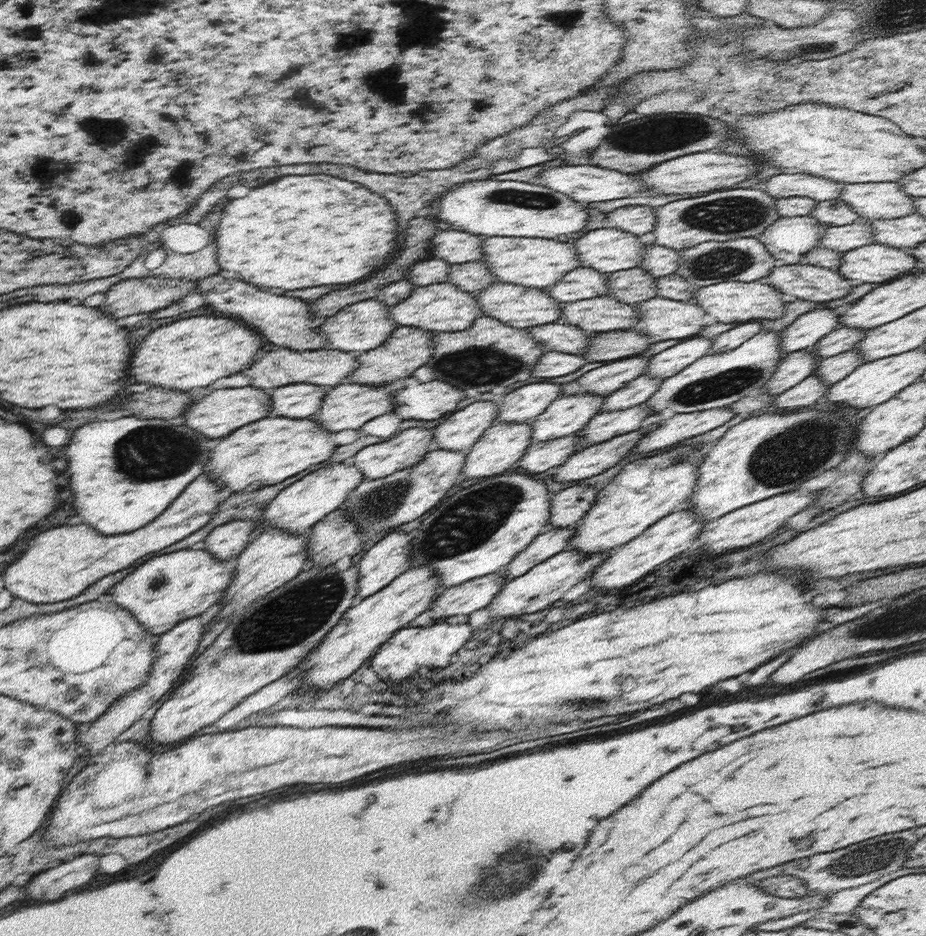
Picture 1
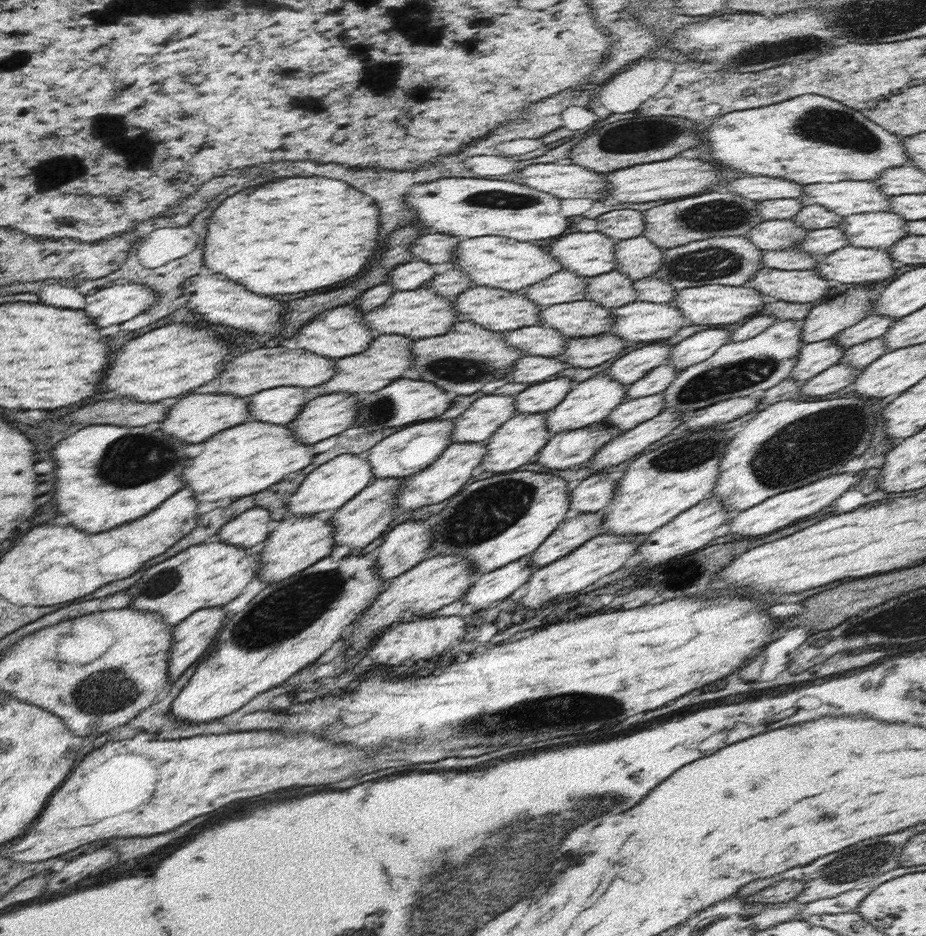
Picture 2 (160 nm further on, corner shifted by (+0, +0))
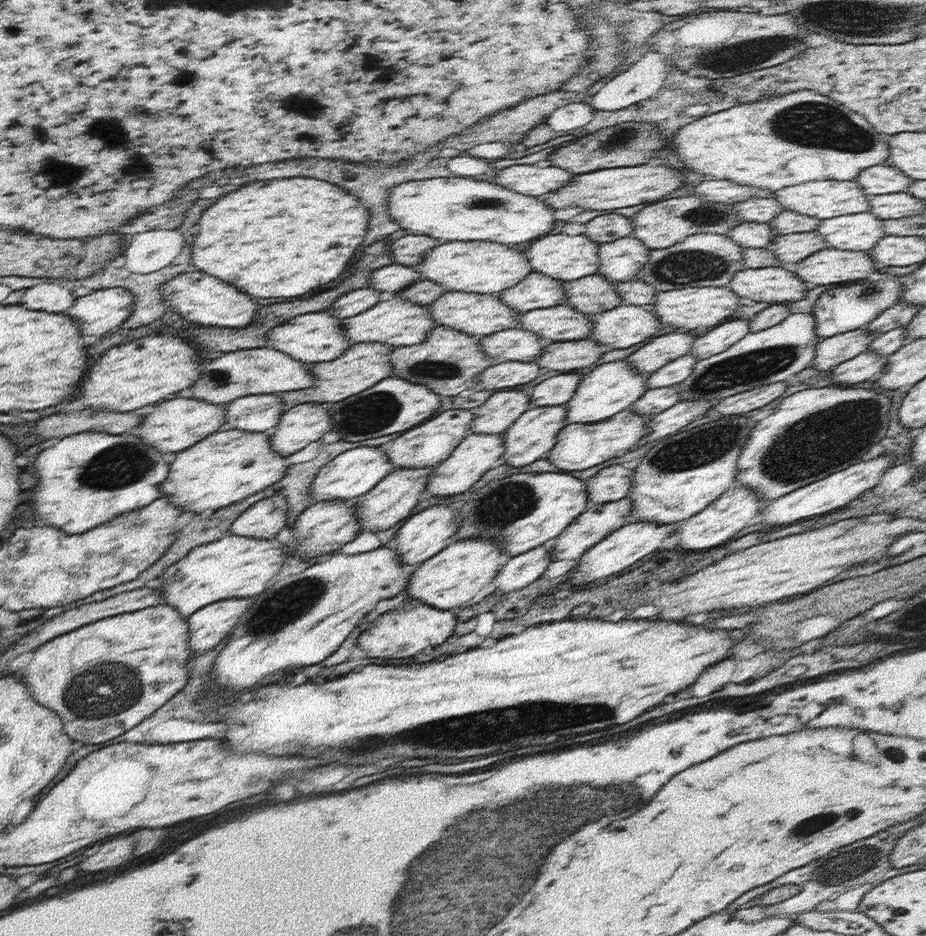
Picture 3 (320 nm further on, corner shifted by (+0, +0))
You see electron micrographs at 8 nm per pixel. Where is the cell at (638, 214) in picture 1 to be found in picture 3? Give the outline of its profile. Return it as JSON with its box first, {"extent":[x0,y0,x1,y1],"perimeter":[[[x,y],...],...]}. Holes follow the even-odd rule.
{"extent":[585,213,633,245],"perimeter":[[[607,213],[587,222],[585,233],[601,245],[628,236],[633,232],[632,223],[632,218]]]}

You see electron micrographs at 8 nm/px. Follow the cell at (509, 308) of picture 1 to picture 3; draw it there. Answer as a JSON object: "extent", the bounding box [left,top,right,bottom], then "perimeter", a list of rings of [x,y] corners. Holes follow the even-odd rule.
{"extent":[429,290,521,338],"perimeter":[[[456,290],[442,293],[429,305],[429,311],[436,325],[449,326],[478,338],[518,326],[521,315],[517,310],[506,306],[500,300],[498,293],[476,294]]]}

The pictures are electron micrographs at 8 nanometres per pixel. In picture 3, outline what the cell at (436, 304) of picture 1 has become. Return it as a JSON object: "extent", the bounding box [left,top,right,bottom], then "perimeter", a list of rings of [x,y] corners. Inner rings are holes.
{"extent":[341,293,437,347],"perimeter":[[[396,293],[390,300],[378,301],[372,308],[356,316],[343,319],[341,325],[352,345],[358,342],[383,342],[392,347],[420,344],[434,326],[437,326],[429,311],[429,306],[404,300],[401,293]]]}

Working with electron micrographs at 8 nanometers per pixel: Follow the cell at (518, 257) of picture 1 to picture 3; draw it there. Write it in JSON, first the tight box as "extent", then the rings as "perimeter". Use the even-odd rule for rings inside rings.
{"extent":[413,240,532,294],"perimeter":[[[491,240],[441,242],[440,245],[431,248],[425,254],[425,258],[413,267],[420,273],[421,279],[436,282],[446,291],[476,294],[499,294],[532,272],[525,251],[518,251],[507,244]]]}

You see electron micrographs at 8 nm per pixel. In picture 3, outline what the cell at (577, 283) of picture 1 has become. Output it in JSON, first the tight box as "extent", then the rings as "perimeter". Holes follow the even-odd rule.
{"extent":[498,271,567,313],"perimeter":[[[534,271],[498,295],[506,306],[520,313],[567,304],[563,281]]]}

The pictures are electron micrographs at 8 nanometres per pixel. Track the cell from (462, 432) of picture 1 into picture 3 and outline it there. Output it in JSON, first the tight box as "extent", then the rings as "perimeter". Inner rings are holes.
{"extent":[471,391,530,434],"perimeter":[[[529,391],[495,392],[478,408],[472,410],[471,433],[500,434],[508,430],[530,407]]]}

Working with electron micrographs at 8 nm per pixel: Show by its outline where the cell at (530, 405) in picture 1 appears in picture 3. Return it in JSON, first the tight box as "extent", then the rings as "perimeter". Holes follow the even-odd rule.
{"extent":[529,373,583,407],"perimeter":[[[558,373],[558,375],[549,377],[548,380],[529,390],[530,407],[554,406],[557,404],[567,404],[572,395],[576,393],[578,385],[583,380],[580,373]]]}

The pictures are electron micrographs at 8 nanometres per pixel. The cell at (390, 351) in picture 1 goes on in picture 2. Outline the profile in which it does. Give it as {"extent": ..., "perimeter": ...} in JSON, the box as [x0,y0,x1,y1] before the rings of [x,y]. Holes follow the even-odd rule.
{"extent":[322,334,416,395],"perimeter":[[[384,334],[372,339],[367,349],[350,356],[336,359],[334,376],[322,385],[322,395],[346,392],[352,395],[372,393],[386,388],[394,380],[399,380],[405,370],[412,368],[411,346],[416,339],[401,334]]]}

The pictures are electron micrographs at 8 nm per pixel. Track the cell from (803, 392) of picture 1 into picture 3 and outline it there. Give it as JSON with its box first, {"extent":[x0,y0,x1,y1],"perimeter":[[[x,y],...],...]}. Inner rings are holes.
{"extent":[832,351,888,386],"perimeter":[[[864,351],[862,354],[834,367],[832,382],[836,385],[849,386],[878,377],[888,357],[874,351]]]}

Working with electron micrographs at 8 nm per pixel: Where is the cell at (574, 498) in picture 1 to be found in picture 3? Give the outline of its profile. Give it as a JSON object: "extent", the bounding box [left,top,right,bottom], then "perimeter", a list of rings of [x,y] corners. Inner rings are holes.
{"extent":[587,465,634,505],"perimeter":[[[610,465],[599,470],[587,483],[590,504],[601,505],[628,496],[634,473],[634,469],[622,465]]]}

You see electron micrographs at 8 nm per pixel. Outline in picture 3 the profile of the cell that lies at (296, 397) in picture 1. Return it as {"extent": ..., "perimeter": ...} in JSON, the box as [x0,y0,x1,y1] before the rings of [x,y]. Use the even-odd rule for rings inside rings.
{"extent":[219,394,284,432],"perimeter":[[[281,394],[242,396],[226,405],[225,423],[219,430],[237,428],[246,432],[272,432],[284,414]]]}

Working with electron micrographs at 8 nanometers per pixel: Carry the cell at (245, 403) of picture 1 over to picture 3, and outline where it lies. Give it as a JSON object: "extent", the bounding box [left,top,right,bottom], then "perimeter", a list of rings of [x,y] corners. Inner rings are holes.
{"extent":[138,398,226,454],"perimeter":[[[174,398],[158,404],[158,408],[144,416],[144,422],[140,424],[138,436],[158,448],[162,454],[180,452],[191,448],[203,438],[221,429],[225,423],[226,405],[216,405],[205,400]]]}

